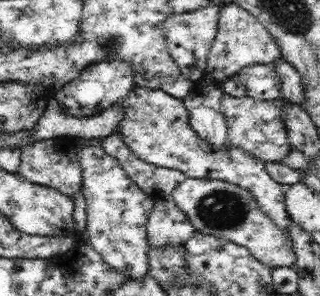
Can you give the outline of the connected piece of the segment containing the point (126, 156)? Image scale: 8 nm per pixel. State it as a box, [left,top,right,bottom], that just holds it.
[100,133,187,198]

